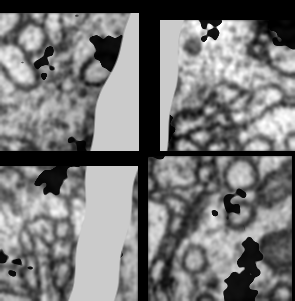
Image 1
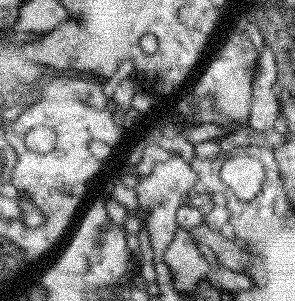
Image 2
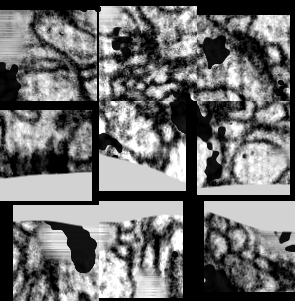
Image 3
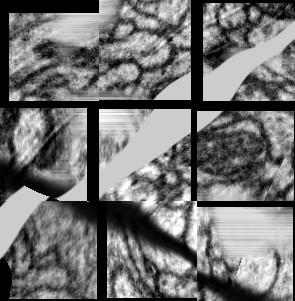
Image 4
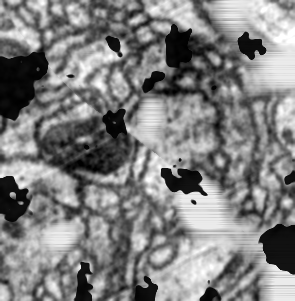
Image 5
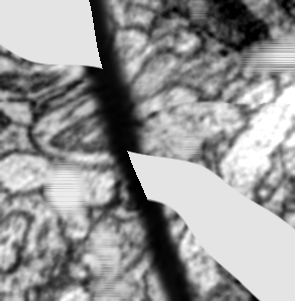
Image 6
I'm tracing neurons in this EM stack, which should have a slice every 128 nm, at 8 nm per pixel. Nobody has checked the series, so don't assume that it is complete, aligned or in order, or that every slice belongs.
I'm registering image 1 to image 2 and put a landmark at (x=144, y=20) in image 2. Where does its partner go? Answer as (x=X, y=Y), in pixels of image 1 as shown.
(x=192, y=26)

